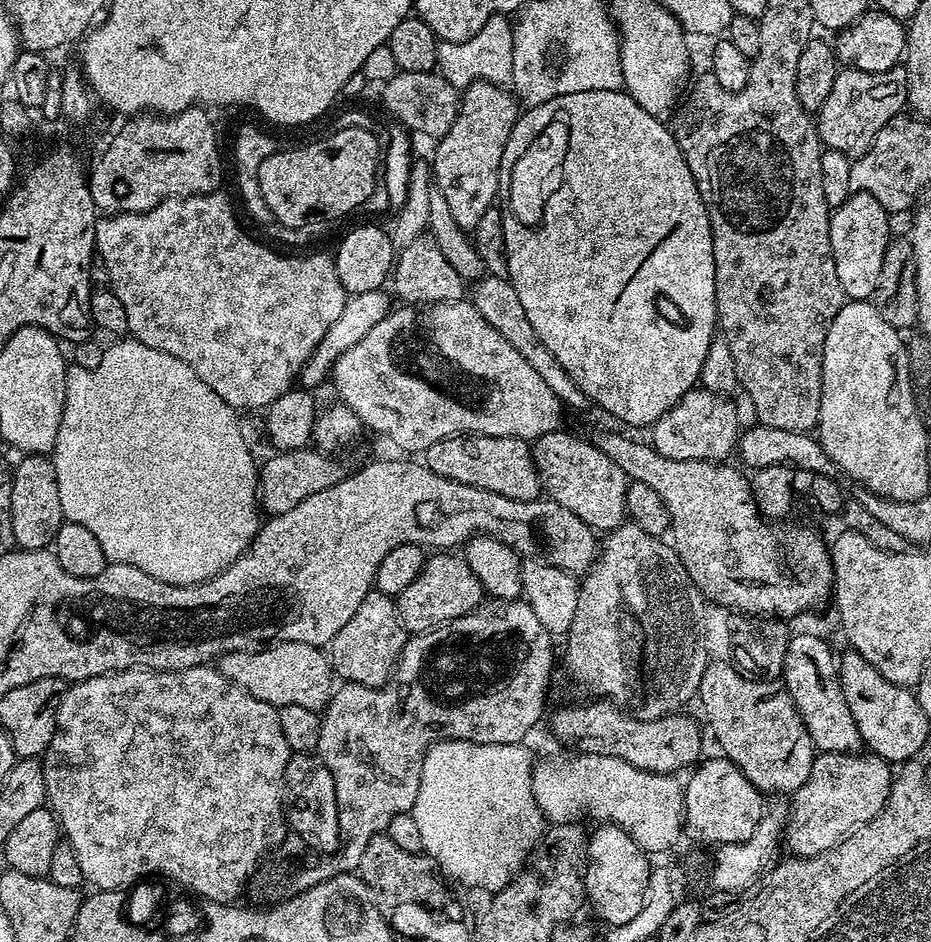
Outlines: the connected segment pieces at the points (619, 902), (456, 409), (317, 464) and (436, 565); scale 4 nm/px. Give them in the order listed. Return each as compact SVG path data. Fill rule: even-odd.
M601 823L596 833L588 836L588 854L584 869L584 890L587 903L608 923L619 926L630 922L642 910L650 875L649 857L643 848L616 824Z
M467 299L455 300L449 304L435 305L431 309L432 333L429 336L423 336L420 333L420 322L416 318L417 309L408 306L403 310L405 312L401 320L396 310L388 313L388 316L382 318L360 342L355 343L350 350L346 350L332 368L330 384L333 384L336 388L339 401L351 409L355 416L359 418L361 425L372 428L373 433L390 436L408 454L416 454L412 452L425 453L434 443L457 435L518 437L521 440L532 442L536 438L555 432L561 427L560 422L564 405L550 389L550 386L546 385L546 382L542 382L542 374L538 374L538 370L534 370L534 366L530 366L530 362L526 362L526 358L522 358L522 354L518 354L518 350L514 350L514 346L510 346L510 342L506 342L506 338L502 338L502 334L498 334L498 330L494 330L494 326L490 326L490 322L486 322L486 318L482 318L482 314L478 314L476 307ZM360 384L400 384L400 400L360 400Z
M309 446L293 452L276 452L265 464L261 463L258 468L258 500L263 511L268 511L269 517L281 516L294 510L298 502L306 502L310 494L318 494L318 490L326 490L343 480L346 469L328 456L331 455L327 451Z
M432 555L425 559L424 568L418 574L418 578L414 578L414 582L410 582L410 586L406 586L406 590L402 590L402 594L395 597L400 621L412 634L428 632L452 620L462 618L479 607L486 599L482 582L478 582L474 570L470 570L468 561L463 555Z

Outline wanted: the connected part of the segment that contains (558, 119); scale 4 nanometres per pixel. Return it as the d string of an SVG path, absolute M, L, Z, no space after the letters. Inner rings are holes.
M582 90L578 94L550 98L550 102L540 104L536 108L528 108L521 111L514 130L506 142L506 150L502 154L501 177L506 180L514 180L514 168L520 164L520 160L532 150L532 146L540 140L540 136L546 132L546 122L560 124L564 128L564 150L562 158L556 168L550 170L550 192L546 194L544 202L540 204L526 204L524 210L518 216L512 204L512 195L505 191L502 196L502 211L504 214L504 233L506 234L506 250L508 251L508 274L514 286L514 294L522 301L522 310L526 310L526 318L530 318L530 326L534 326L534 334L558 358L558 366L574 378L578 385L593 405L597 404L604 412L609 412L616 420L624 424L655 424L666 410L670 410L675 404L697 387L700 379L700 371L703 362L707 358L712 341L718 336L718 317L716 315L716 263L714 262L714 242L712 241L712 227L706 206L700 197L698 186L694 182L694 174L690 174L690 166L686 166L686 158L682 158L682 150L678 150L678 142L672 137L671 127L665 121L654 118L634 102L627 91L621 90ZM665 296L686 319L689 320L688 328L667 320L660 313L656 305L656 299Z

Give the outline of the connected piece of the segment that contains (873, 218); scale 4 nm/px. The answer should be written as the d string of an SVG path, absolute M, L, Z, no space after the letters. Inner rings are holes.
M853 192L842 202L842 206L830 212L830 250L834 254L834 270L838 270L838 282L848 300L871 301L878 290L878 278L882 278L882 262L890 243L888 218L890 213L878 199L868 193Z

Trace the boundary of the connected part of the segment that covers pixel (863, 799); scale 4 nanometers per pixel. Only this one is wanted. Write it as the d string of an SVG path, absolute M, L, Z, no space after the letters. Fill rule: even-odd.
M820 752L815 755L810 778L792 796L794 802L784 828L785 847L789 847L793 851L791 853L800 858L816 856L818 853L828 852L854 829L873 820L884 809L892 792L894 772L890 768L887 761L869 752Z

